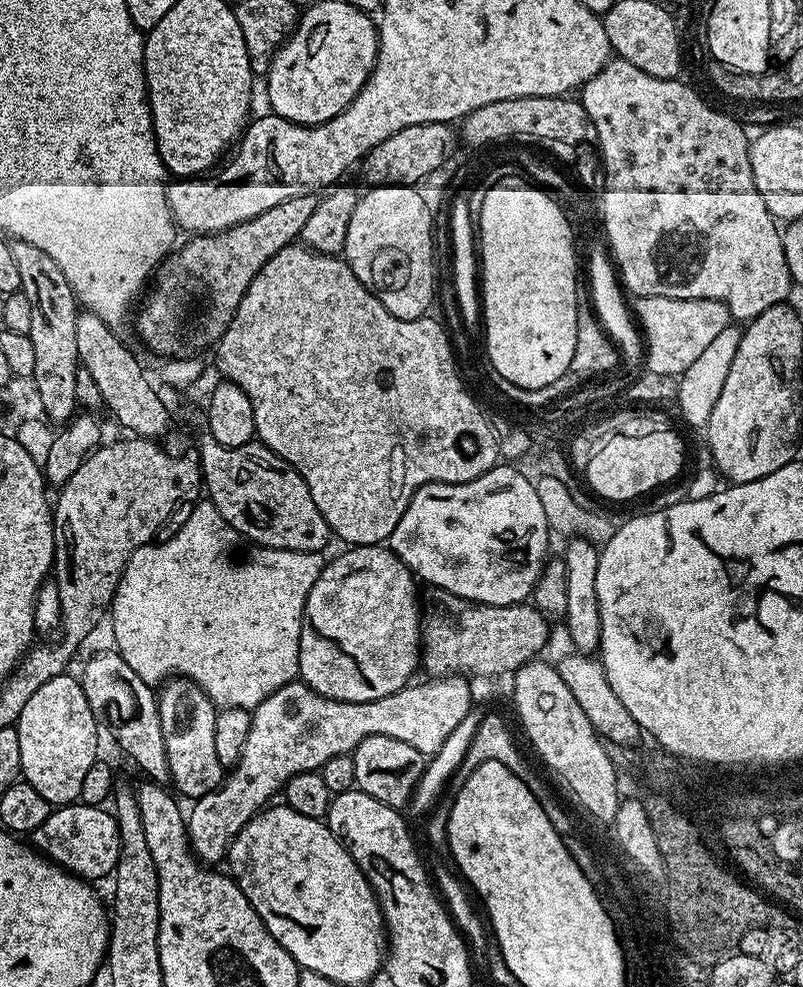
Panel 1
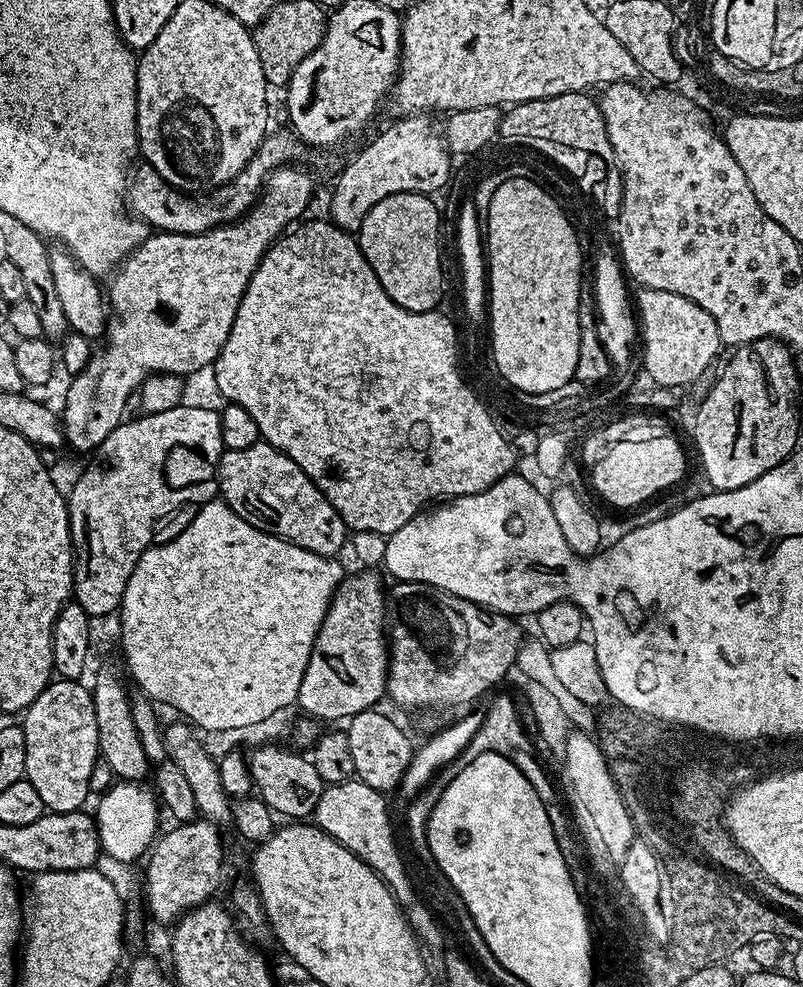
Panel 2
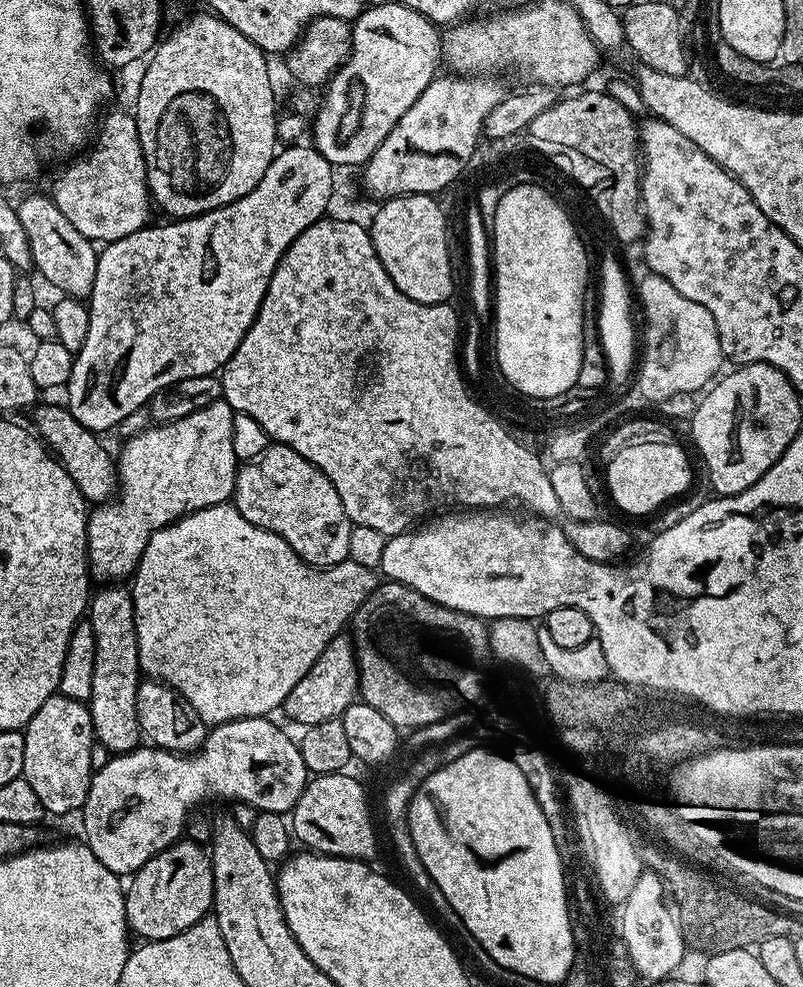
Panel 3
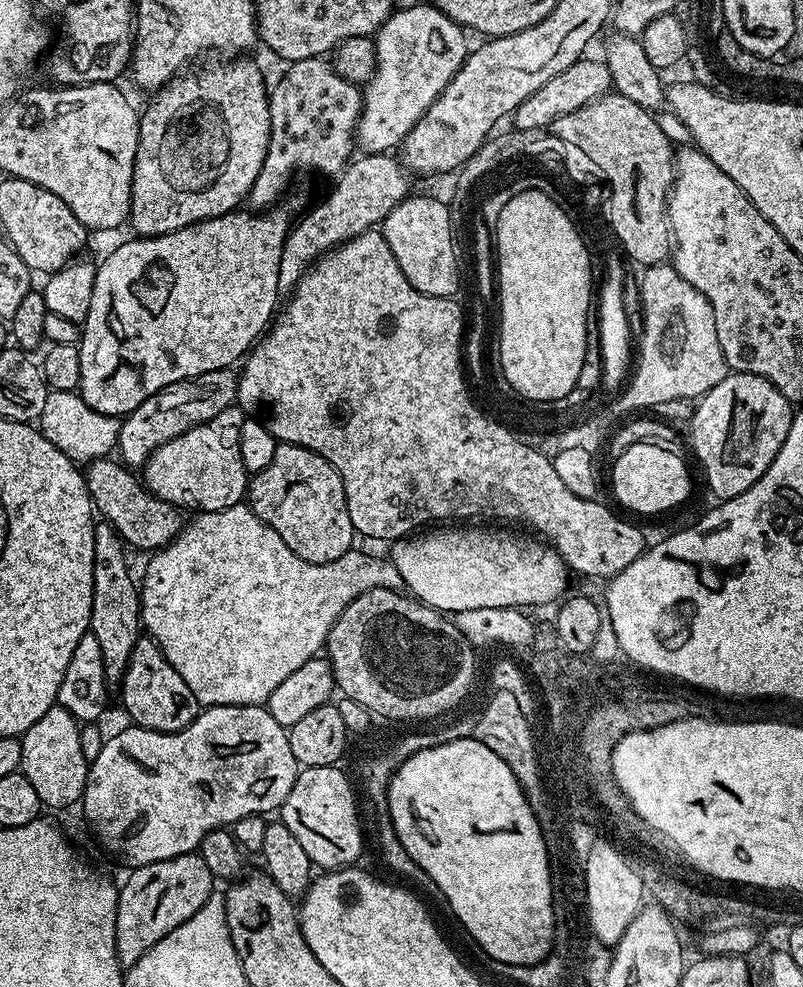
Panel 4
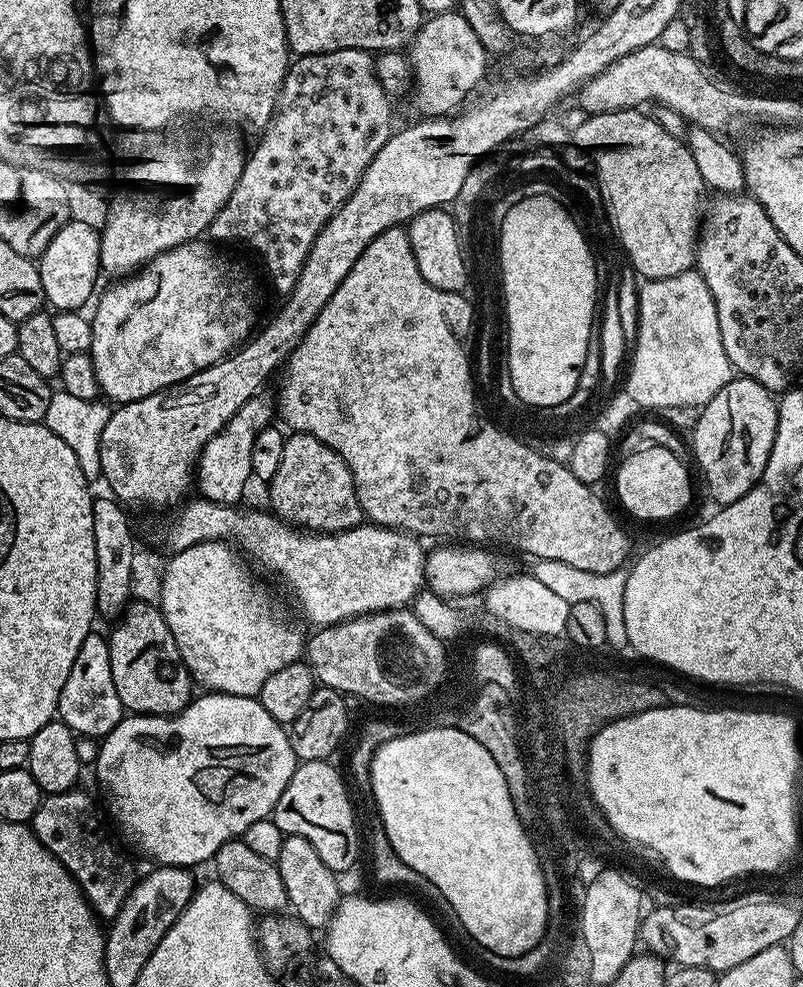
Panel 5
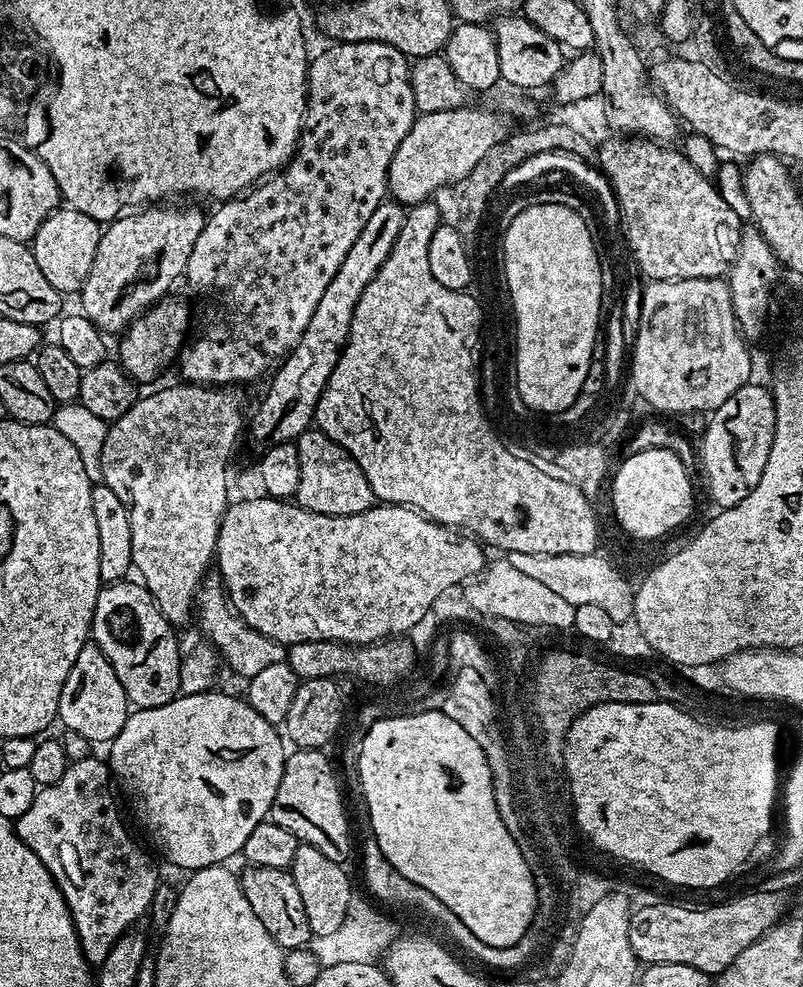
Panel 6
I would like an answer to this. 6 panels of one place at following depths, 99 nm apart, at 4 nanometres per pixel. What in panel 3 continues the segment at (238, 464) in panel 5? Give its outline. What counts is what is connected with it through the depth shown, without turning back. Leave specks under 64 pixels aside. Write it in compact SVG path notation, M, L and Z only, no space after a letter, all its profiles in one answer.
M223 398L210 402L204 408L200 408L197 412L186 414L182 418L171 422L160 422L155 426L151 426L134 436L129 436L123 441L124 449L120 452L120 460L115 461L114 471L118 481L118 491L114 498L107 502L101 503L99 506L93 507L88 512L88 551L86 559L88 561L88 574L93 581L104 580L100 582L124 582L135 573L141 554L146 550L146 542L158 531L159 528L165 528L167 524L172 524L179 520L181 516L189 512L197 512L203 508L208 508L211 504L222 504L233 499L236 491L236 470L238 461L234 454L234 446L232 445L232 418L233 411L230 405Z

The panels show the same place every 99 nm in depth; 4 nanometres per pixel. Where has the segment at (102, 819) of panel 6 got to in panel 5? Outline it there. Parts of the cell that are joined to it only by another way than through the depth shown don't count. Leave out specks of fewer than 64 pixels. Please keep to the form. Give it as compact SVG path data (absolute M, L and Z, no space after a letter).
M80 791L45 795L32 816L30 827L42 846L46 846L46 850L50 850L50 854L54 854L54 858L58 858L58 862L62 862L62 866L76 880L97 917L115 918L136 887L138 873L132 869L131 862L104 837L104 824L100 821L95 802Z

